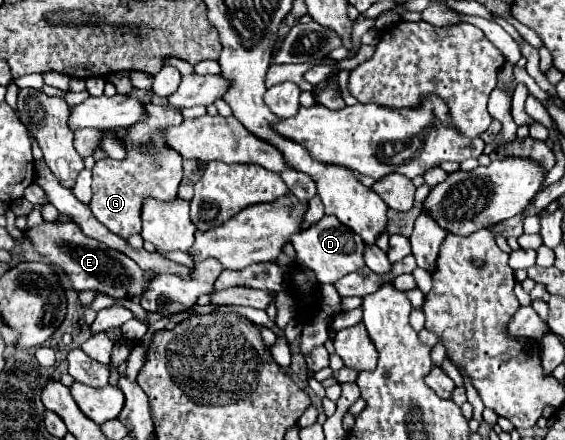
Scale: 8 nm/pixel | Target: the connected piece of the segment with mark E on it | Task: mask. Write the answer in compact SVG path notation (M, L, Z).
M56 221L56 223L40 223L34 227L24 229L26 239L34 247L34 251L40 253L42 259L46 259L50 265L58 267L68 279L70 285L76 291L102 291L112 297L136 297L142 295L146 289L144 271L138 267L136 261L126 257L124 253L118 253L116 249L110 249L108 245L102 245L100 241L94 241L90 237L84 237L82 229L74 225L74 221Z

